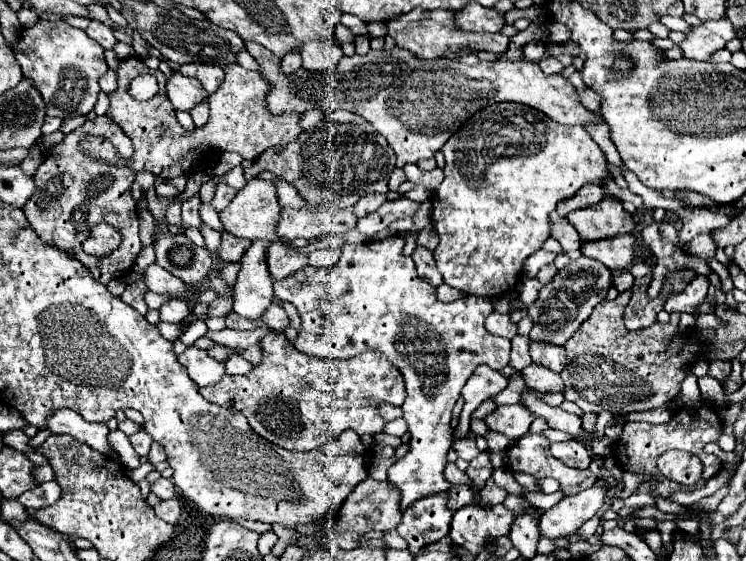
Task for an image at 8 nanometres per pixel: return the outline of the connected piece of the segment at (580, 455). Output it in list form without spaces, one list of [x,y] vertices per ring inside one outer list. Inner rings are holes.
[[[576,439],[564,441],[564,443],[552,443],[550,451],[556,459],[560,459],[562,463],[566,463],[568,467],[574,467],[574,469],[588,469],[592,463],[590,451]]]

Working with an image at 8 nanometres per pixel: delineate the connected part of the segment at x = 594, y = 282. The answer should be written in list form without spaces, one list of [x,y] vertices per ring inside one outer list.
[[[580,257],[570,263],[568,269],[558,271],[554,281],[542,287],[538,301],[528,307],[528,315],[534,321],[530,339],[536,343],[566,345],[566,341],[578,331],[578,327],[592,315],[592,309],[606,297],[610,289],[610,279],[612,273],[608,267],[602,267],[602,263],[586,257]]]

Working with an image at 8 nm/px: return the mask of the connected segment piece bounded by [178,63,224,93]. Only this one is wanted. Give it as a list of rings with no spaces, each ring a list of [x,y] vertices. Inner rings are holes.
[[[188,63],[188,65],[180,65],[178,73],[198,79],[208,93],[214,93],[216,87],[224,81],[224,71],[220,67],[214,67],[214,65],[196,65],[196,63],[192,65],[192,63]]]

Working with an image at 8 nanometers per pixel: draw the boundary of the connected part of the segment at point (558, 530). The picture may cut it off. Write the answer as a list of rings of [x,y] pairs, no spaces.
[[[590,487],[576,495],[564,497],[552,509],[542,513],[540,531],[548,539],[556,537],[570,537],[576,533],[588,519],[592,519],[598,509],[604,505],[606,489],[604,487]]]

